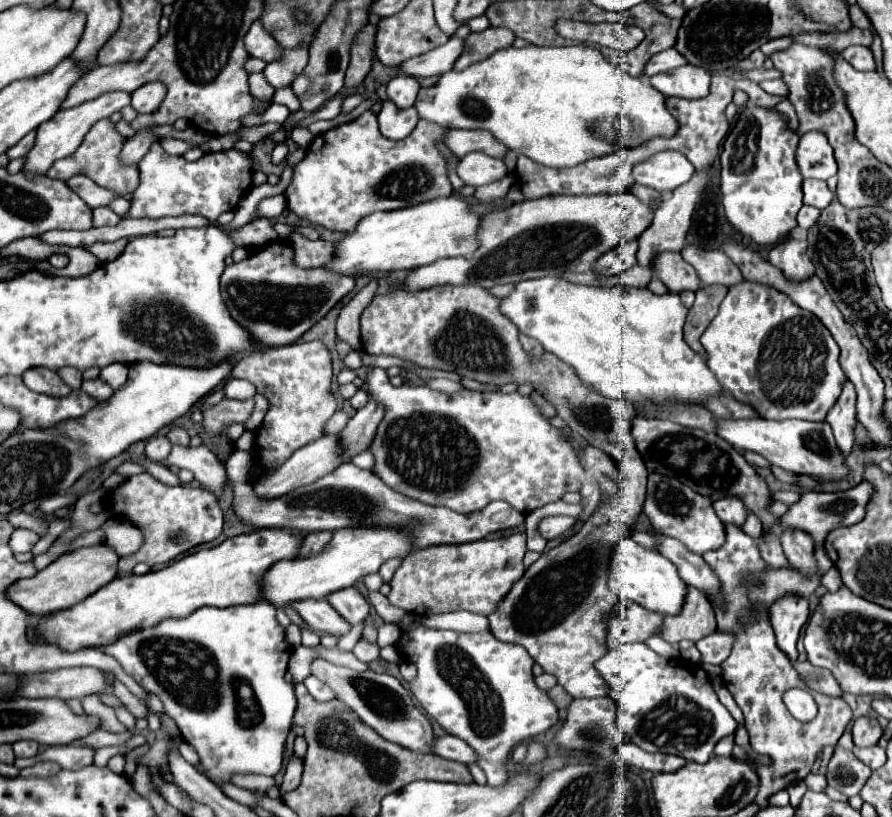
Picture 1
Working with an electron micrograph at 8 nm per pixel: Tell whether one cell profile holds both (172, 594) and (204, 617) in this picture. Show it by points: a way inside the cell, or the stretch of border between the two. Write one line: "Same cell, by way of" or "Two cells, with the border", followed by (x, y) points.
Two cells, with the border (150, 627), (162, 622), (165, 618), (186, 618), (195, 610), (203, 608), (203, 606), (230, 608), (231, 606), (242, 605)

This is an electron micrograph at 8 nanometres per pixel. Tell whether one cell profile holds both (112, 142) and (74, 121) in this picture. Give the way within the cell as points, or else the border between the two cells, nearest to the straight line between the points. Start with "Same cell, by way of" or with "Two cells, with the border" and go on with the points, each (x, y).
Two cells, with the border (46, 175), (56, 161), (71, 156), (79, 149), (83, 138), (95, 122), (109, 119)

